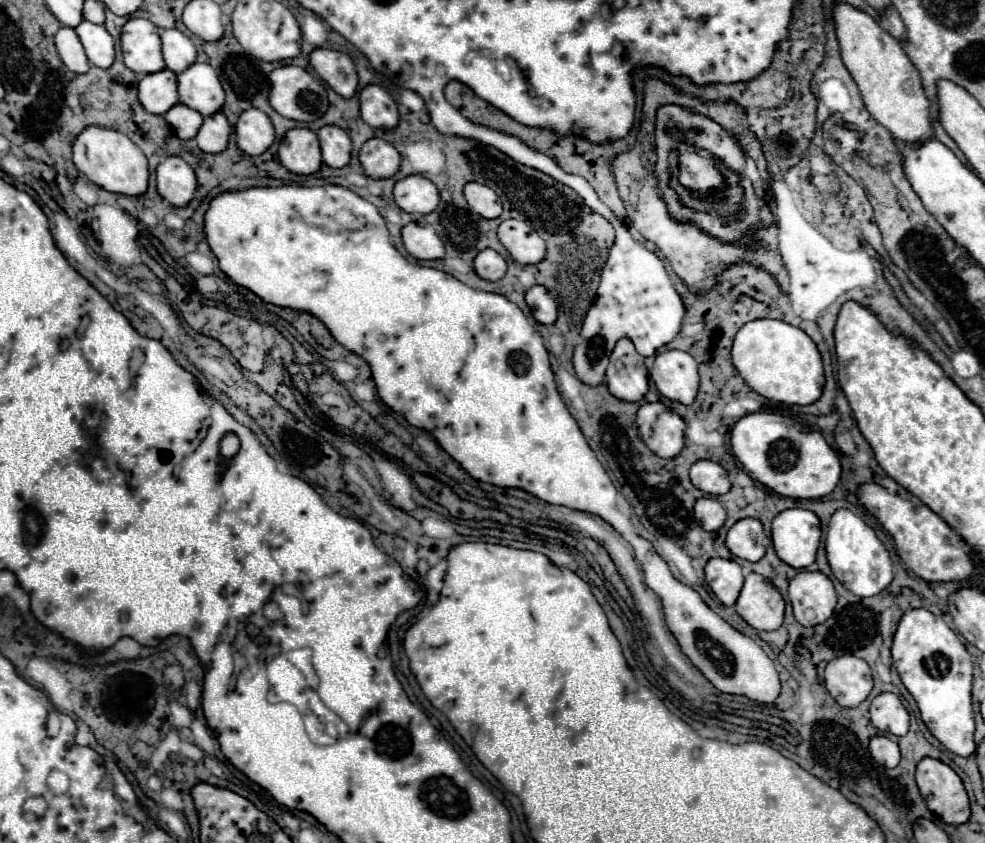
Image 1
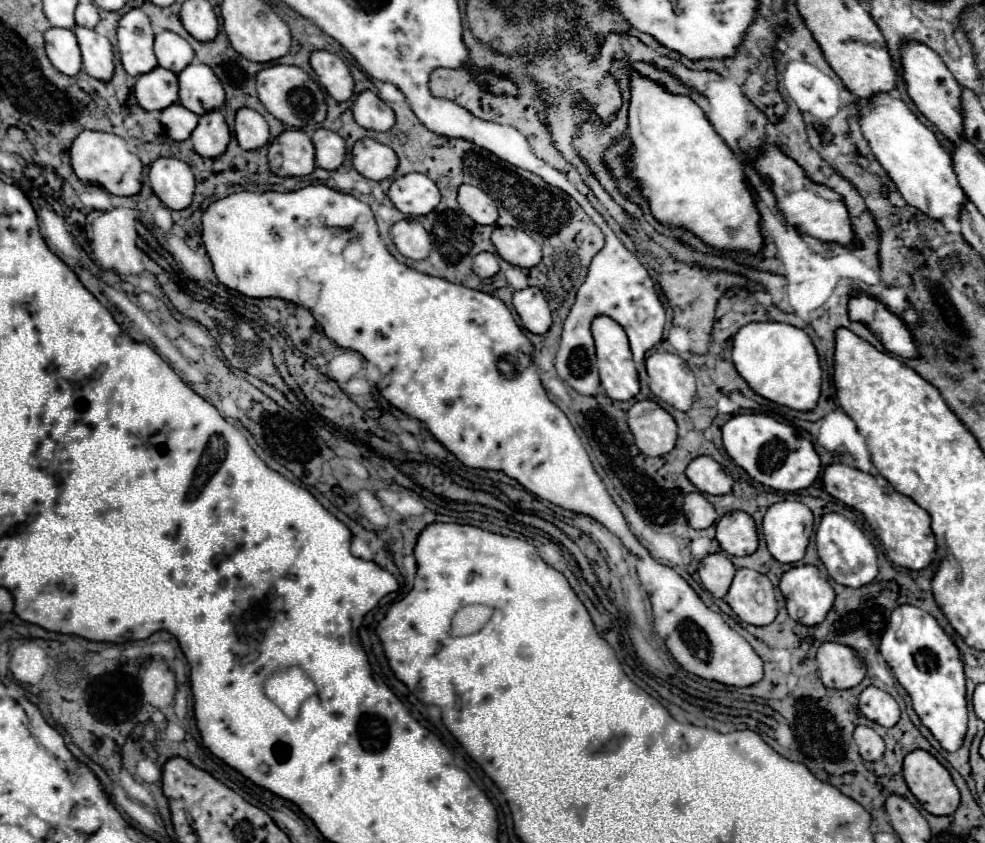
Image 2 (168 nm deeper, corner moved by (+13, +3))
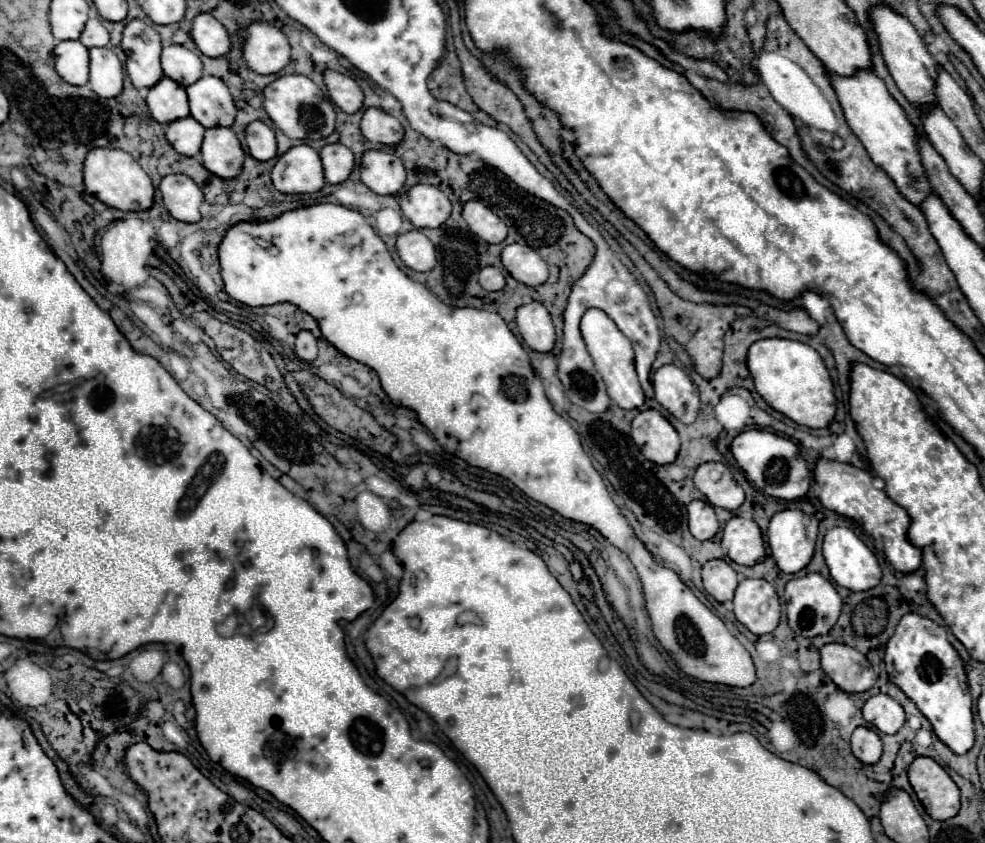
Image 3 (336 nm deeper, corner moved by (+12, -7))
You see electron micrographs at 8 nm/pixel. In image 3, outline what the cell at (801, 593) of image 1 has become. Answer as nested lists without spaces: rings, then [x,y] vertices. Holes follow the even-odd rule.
[[[805,574],[801,578],[793,578],[787,582],[785,586],[785,602],[787,602],[787,620],[789,620],[789,628],[805,638],[813,638],[813,636],[821,636],[827,634],[839,614],[841,614],[841,596],[837,594],[837,590],[833,588],[833,584],[829,580],[825,580],[821,574]]]

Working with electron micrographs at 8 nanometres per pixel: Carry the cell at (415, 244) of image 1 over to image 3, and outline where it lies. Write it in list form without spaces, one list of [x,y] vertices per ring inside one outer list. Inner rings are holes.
[[[421,230],[405,232],[397,238],[397,254],[405,266],[417,272],[427,272],[435,266],[435,246]]]

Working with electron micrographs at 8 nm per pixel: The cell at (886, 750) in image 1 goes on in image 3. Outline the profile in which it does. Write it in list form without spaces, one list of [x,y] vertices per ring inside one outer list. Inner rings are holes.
[[[857,728],[853,732],[851,748],[853,748],[853,756],[863,764],[877,764],[883,754],[881,738],[869,728]]]

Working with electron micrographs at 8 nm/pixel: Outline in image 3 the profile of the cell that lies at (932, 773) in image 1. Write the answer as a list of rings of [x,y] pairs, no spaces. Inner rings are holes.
[[[915,758],[909,766],[909,782],[933,820],[949,820],[959,812],[959,788],[933,758]]]

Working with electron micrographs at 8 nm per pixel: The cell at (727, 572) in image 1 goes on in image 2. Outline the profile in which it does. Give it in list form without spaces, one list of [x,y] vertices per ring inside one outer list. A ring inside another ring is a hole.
[[[722,552],[708,554],[700,562],[700,568],[698,568],[698,574],[700,574],[700,580],[702,580],[704,588],[708,592],[712,592],[716,598],[726,596],[726,592],[728,592],[728,588],[732,584],[734,572],[736,572],[734,564]]]

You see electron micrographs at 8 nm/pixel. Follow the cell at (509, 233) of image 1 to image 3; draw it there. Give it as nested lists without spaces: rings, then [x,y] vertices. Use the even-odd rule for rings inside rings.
[[[509,244],[501,252],[505,270],[527,286],[539,286],[547,280],[545,260],[527,244]]]

